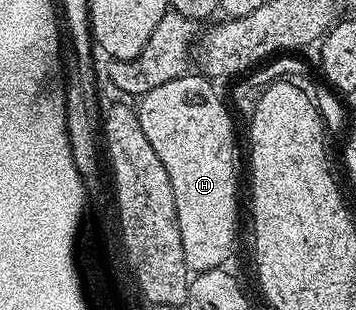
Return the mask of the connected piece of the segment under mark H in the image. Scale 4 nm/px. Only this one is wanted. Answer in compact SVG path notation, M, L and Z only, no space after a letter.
M193 73L167 80L167 84L159 84L159 88L140 95L141 106L136 107L136 112L151 148L155 148L159 160L163 160L163 168L167 168L167 176L171 176L179 236L183 236L183 256L195 272L200 272L222 269L237 242L237 138L233 135L233 118L213 82Z

